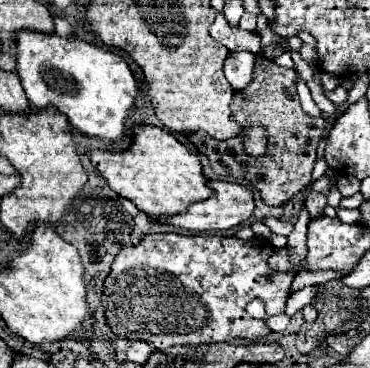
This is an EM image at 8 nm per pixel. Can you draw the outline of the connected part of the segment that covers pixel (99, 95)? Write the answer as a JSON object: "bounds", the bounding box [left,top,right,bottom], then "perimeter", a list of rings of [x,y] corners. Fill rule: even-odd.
{"bounds":[16,30,138,142],"perimeter":[[[22,30],[16,34],[16,72],[30,108],[40,110],[52,104],[66,114],[78,132],[104,142],[122,140],[124,120],[138,96],[136,80],[122,56],[102,50],[78,36],[64,38],[58,34]]]}

